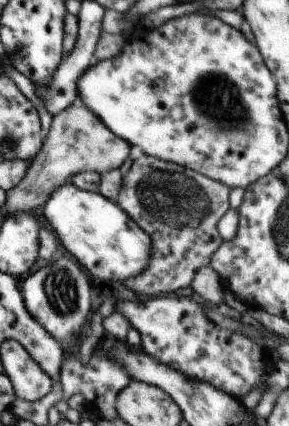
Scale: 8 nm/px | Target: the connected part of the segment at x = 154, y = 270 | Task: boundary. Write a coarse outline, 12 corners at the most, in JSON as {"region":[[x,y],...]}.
{"region":[[146,154],[116,203],[150,236],[143,298],[188,288],[224,243],[230,188]]}

